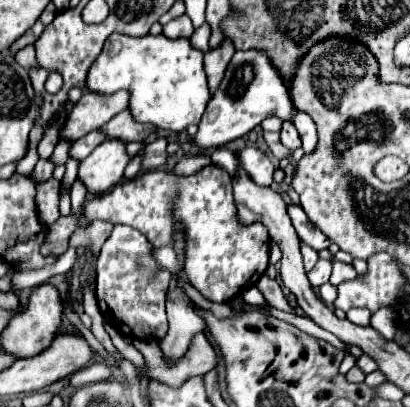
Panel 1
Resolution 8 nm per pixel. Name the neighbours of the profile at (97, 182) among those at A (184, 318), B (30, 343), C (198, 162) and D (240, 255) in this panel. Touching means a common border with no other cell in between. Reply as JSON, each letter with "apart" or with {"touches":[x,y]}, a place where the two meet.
{"A":"apart","B":"apart","C":"apart","D":{"touches":[108,189]}}

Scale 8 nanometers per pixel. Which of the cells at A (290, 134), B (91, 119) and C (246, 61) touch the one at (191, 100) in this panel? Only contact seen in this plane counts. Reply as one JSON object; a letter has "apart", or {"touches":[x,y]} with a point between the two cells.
{"A":"apart","B":{"touches":[112,93]},"C":{"touches":[205,108]}}

